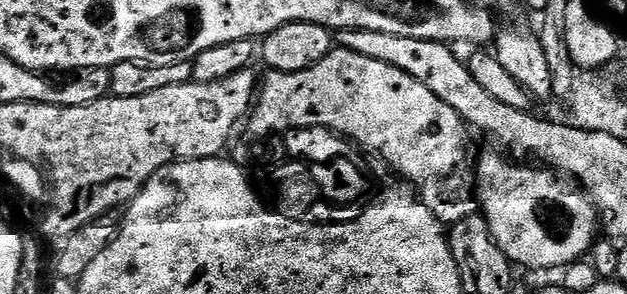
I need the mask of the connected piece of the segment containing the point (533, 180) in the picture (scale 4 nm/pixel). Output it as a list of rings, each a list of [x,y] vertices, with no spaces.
[[[500,151],[485,152],[481,157],[475,160],[475,200],[479,205],[480,215],[485,217],[489,233],[493,235],[494,242],[499,246],[499,250],[503,250],[503,254],[509,260],[510,264],[525,268],[557,268],[564,269],[567,264],[574,264],[575,261],[582,259],[592,249],[595,243],[595,235],[599,228],[597,213],[588,199],[568,179],[562,178],[558,173],[552,170],[546,170],[541,166],[518,166],[512,159],[506,158]]]

